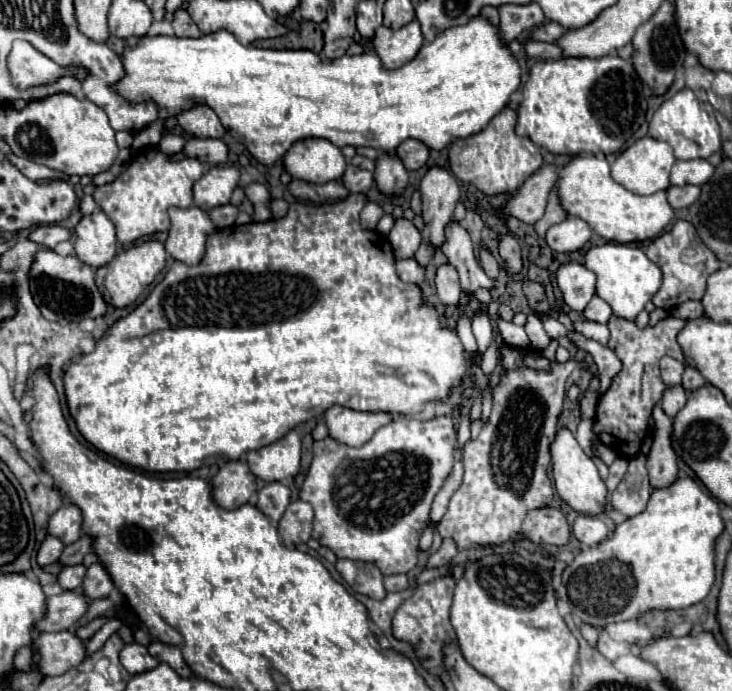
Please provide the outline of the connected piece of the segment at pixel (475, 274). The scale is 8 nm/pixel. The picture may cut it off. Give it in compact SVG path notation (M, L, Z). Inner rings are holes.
M449 223L447 227L447 241L441 247L441 251L447 255L449 263L457 269L459 273L459 283L461 283L461 291L465 295L475 295L477 289L483 287L493 287L493 279L489 279L475 253L473 253L473 243L469 239L469 233L459 225L459 223Z

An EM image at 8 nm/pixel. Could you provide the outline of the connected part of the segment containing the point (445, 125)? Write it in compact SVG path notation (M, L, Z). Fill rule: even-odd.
M473 17L467 25L461 25L461 27L449 27L445 33L441 33L435 41L431 43L425 43L421 47L421 51L417 53L417 57L409 63L405 63L403 67L399 69L383 69L381 65L381 59L377 53L361 53L361 55L343 55L339 59L319 59L317 53L313 51L277 51L277 49L257 49L253 45L242 45L231 35L227 33L225 29L221 31L215 31L215 33L209 33L209 35L201 35L201 37L167 37L167 35L143 35L139 37L137 45L133 47L125 47L123 53L121 53L121 63L123 63L123 69L125 69L125 77L121 77L113 89L125 99L129 101L131 105L137 105L137 103L143 103L143 101L153 101L159 109L159 119L165 121L167 117L173 117L173 115L179 115L187 109L193 107L193 103L197 105L207 105L211 107L217 117L221 119L223 127L243 145L245 149L259 161L263 163L265 167L273 167L277 161L283 159L283 155L289 151L289 147L299 141L299 139L307 139L307 137L321 137L321 139L329 139L331 143L335 143L337 147L345 147L345 145L353 145L353 147L375 147L375 149L383 149L383 151L393 151L397 149L399 143L403 143L405 139L419 139L423 141L429 149L445 149L447 145L451 145L455 139L465 139L465 137L471 137L475 133L479 133L505 105L507 105L507 99L513 91L517 91L519 83L521 83L521 69L519 69L519 63L517 59L511 55L509 47L505 47L501 43L501 37L499 37L499 29L493 27L485 17Z

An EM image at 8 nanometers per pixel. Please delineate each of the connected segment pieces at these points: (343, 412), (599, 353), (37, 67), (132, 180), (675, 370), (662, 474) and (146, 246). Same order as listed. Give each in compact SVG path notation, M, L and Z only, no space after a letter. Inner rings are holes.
M333 405L325 411L325 423L329 427L329 435L339 443L359 447L371 439L371 435L387 425L393 419L393 413L369 413L355 411L341 405Z
M567 331L565 335L575 347L583 347L587 353L593 355L595 359L595 365L597 365L597 375L601 379L601 389L599 393L605 393L605 389L611 385L613 377L619 373L621 369L621 363L619 359L615 357L615 353L609 349L609 347L603 347L599 345L597 341L591 341L587 337L583 337L581 333L575 333L575 331Z
M15 41L13 49L7 57L7 67L11 75L11 83L17 89L29 89L39 85L51 85L63 77L75 77L77 81L85 81L91 73L85 67L75 65L59 65L39 53L29 41Z
M149 149L139 153L127 171L119 175L117 181L103 187L95 187L93 199L103 209L103 213L113 221L117 229L119 243L133 243L141 237L169 231L169 207L189 207L193 203L193 183L203 175L201 161L185 157L181 161L171 161L165 153Z
M663 357L661 359L661 375L665 385L679 385L681 383L681 375L685 371L685 365L673 357Z
M659 405L653 409L653 419L655 419L655 433L651 451L647 455L647 469L649 469L651 489L661 489L679 479L677 457L675 451L671 449L673 419L667 417Z
M145 241L141 245L135 245L123 253L119 253L113 261L99 267L97 275L95 275L95 283L97 283L105 303L109 303L113 307L131 305L141 295L141 291L153 283L157 273L165 267L165 259L167 259L165 247L159 241Z

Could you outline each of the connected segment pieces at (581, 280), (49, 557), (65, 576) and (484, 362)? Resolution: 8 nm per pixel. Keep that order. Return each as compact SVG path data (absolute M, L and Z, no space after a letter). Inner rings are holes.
M563 263L555 277L565 305L569 305L573 311L583 311L595 295L595 273L585 269L581 263Z
M49 535L49 537L43 541L43 545L41 545L39 553L37 553L37 563L39 563L41 567L45 567L45 565L57 561L59 555L61 555L61 551L63 551L63 547L65 547L63 541L59 541L57 537L51 537L51 535Z
M69 565L69 567L63 567L63 571L59 573L59 585L63 589L79 589L81 583L83 583L83 577L85 577L85 567L83 565Z
M495 340L492 341L487 348L487 353L484 353L481 360L482 370L485 371L485 375L489 377L491 371L495 369L495 361L497 361L497 344Z

